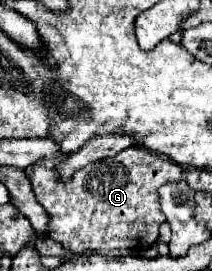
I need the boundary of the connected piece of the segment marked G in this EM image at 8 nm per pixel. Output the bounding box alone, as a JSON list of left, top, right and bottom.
[28,145,184,253]

